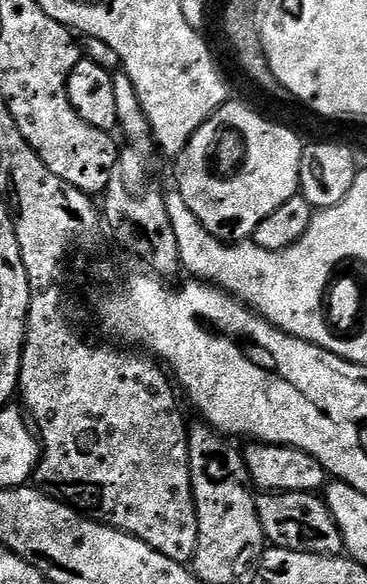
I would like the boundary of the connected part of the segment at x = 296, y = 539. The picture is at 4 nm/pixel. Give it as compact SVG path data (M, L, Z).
M270 491L256 495L258 521L264 530L265 540L273 547L294 549L298 553L318 553L319 555L338 555L344 551L342 533L319 494L311 491Z

